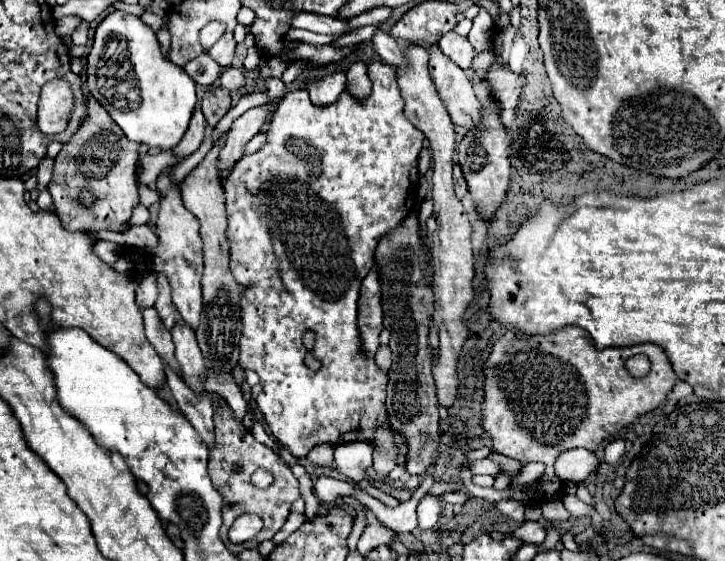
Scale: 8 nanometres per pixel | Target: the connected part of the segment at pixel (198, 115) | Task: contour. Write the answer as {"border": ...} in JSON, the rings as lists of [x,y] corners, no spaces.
{"border":[[[195,108],[193,116],[191,116],[191,124],[189,124],[185,136],[181,138],[181,142],[173,148],[173,154],[177,154],[179,158],[191,156],[201,146],[203,136],[205,136],[205,116],[199,108]]]}

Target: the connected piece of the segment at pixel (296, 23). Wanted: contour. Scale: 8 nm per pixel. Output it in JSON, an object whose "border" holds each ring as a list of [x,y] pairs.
{"border":[[[295,14],[293,16],[293,28],[303,28],[303,30],[311,30],[317,34],[335,34],[341,36],[345,30],[345,20],[335,20],[329,16],[321,16],[321,14]]]}

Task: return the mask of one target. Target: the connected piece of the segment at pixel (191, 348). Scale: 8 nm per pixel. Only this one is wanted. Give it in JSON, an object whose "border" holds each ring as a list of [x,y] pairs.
{"border":[[[177,320],[171,334],[173,334],[173,344],[175,344],[175,358],[181,364],[185,384],[193,392],[203,394],[205,390],[201,386],[199,376],[205,372],[205,364],[203,364],[203,356],[195,340],[195,332],[191,330],[191,326],[185,324],[185,320]]]}

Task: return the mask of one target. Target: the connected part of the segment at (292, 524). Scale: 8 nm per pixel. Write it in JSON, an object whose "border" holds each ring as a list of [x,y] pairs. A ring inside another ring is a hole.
{"border":[[[289,514],[289,518],[287,518],[287,522],[283,524],[283,528],[273,536],[273,540],[275,540],[275,544],[281,544],[289,534],[293,534],[297,528],[301,528],[301,524],[305,522],[305,514]]]}

